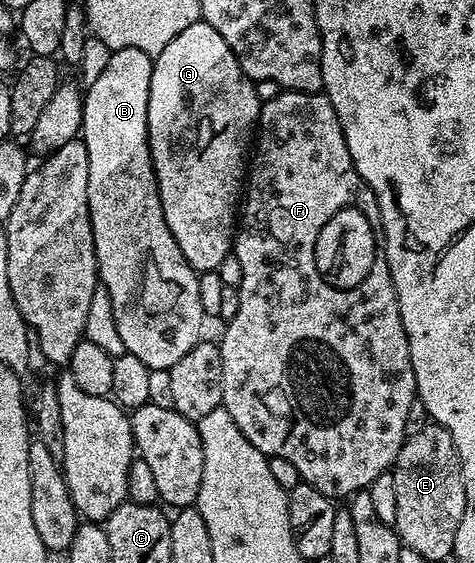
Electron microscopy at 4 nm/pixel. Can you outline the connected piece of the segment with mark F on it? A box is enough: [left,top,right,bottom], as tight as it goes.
[218,90,416,498]

